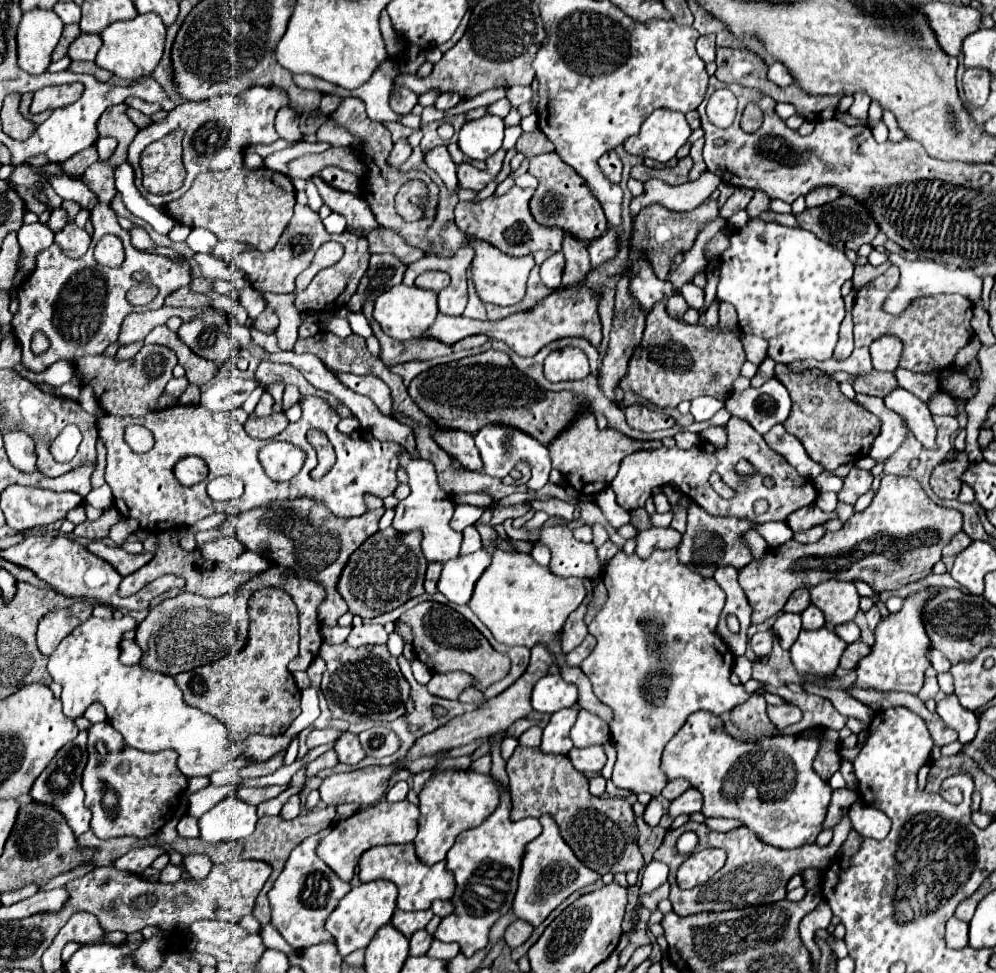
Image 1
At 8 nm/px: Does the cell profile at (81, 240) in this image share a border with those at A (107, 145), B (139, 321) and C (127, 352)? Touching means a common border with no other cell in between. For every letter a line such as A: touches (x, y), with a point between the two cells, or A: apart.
A: apart
B: apart
C: apart

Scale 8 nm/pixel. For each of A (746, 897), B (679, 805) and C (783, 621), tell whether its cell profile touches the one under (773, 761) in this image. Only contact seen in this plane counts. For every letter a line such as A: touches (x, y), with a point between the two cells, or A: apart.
A: touches (774, 845)
B: touches (700, 794)
C: apart

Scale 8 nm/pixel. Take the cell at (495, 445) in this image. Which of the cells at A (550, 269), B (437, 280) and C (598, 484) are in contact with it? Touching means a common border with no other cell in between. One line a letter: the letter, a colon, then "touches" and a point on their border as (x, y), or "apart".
A: apart
B: apart
C: touches (549, 457)

